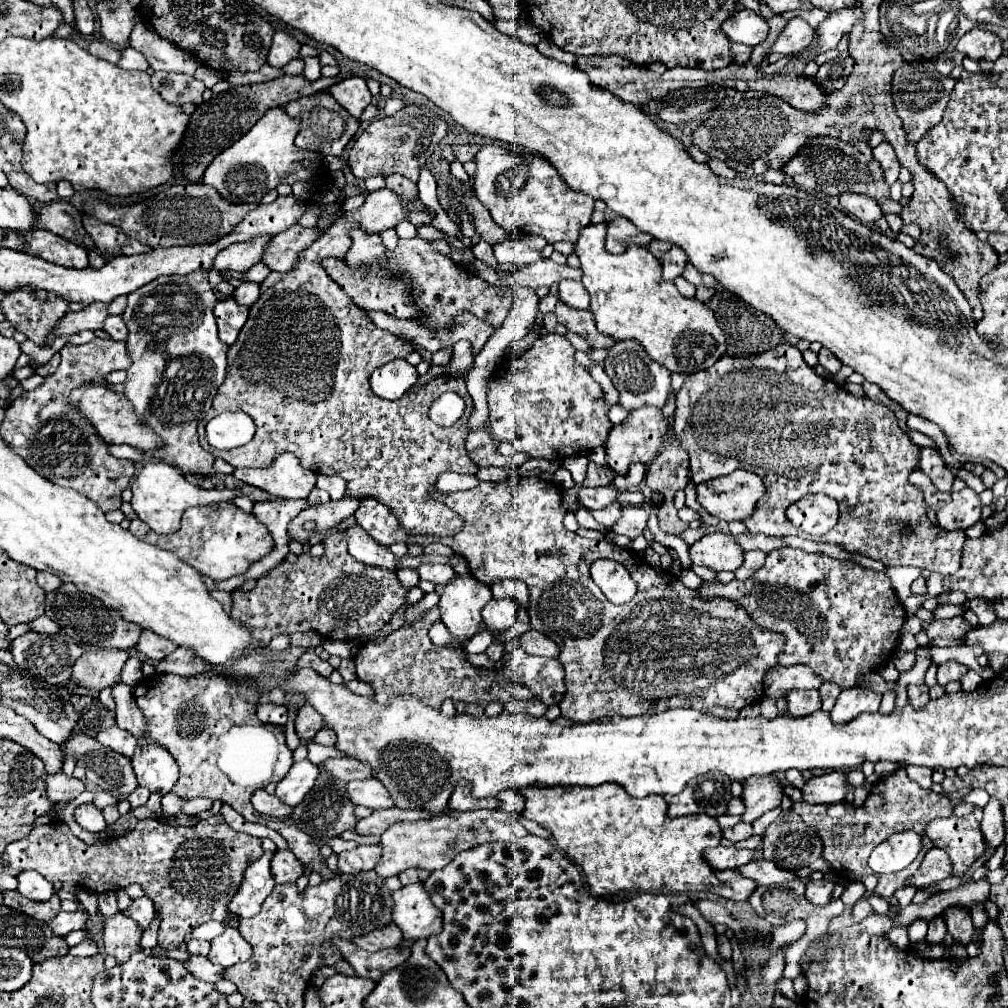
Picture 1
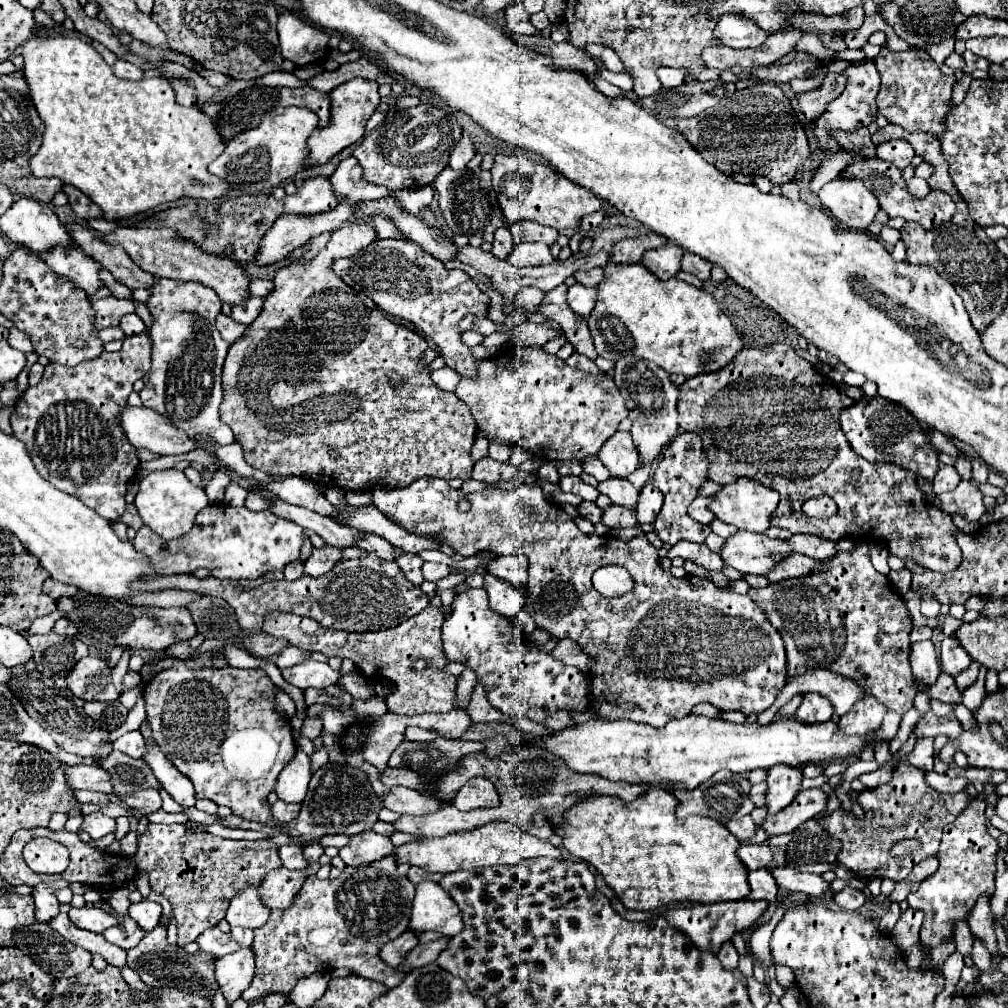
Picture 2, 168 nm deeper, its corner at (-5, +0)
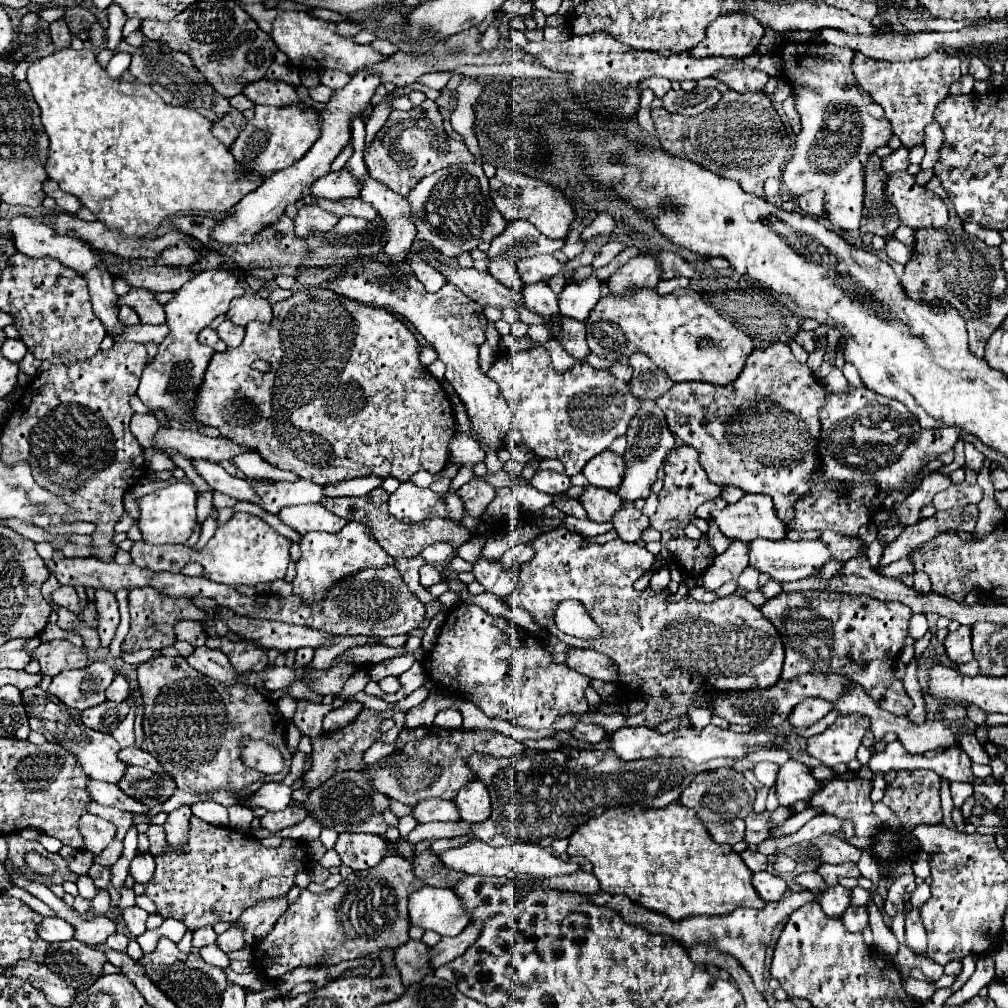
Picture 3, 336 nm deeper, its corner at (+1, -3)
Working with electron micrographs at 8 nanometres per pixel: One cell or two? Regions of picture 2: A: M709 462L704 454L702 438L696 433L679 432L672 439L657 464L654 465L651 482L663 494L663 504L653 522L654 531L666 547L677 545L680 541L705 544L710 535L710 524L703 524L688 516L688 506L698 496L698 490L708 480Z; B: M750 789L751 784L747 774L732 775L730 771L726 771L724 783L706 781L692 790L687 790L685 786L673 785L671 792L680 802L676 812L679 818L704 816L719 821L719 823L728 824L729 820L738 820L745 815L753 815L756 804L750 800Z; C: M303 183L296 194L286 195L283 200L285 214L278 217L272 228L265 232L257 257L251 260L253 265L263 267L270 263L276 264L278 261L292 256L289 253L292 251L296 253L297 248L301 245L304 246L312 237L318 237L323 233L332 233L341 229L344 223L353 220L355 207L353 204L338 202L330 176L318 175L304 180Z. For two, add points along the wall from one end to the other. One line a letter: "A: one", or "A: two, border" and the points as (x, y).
A: one
B: one
C: two, border (339, 202), (330, 210), (325, 210), (322, 213), (285, 214)

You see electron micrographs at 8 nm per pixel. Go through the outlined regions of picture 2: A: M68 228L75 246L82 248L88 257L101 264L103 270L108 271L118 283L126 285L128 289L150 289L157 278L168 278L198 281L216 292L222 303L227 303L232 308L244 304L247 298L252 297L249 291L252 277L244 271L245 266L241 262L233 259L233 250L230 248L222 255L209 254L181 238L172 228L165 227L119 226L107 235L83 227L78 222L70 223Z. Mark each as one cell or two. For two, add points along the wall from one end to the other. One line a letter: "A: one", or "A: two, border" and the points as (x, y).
A: two, border (95, 231), (94, 234), (105, 242), (119, 244), (134, 262), (156, 278)

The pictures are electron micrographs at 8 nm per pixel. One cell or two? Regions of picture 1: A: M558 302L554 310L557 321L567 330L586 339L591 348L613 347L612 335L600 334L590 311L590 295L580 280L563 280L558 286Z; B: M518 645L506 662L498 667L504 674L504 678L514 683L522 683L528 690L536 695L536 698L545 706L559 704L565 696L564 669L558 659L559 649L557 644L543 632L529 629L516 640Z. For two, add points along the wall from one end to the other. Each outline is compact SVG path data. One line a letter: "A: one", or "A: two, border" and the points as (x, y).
A: two, border (558, 301), (561, 300), (572, 308), (589, 310)
B: two, border (518, 647), (529, 654), (557, 658)

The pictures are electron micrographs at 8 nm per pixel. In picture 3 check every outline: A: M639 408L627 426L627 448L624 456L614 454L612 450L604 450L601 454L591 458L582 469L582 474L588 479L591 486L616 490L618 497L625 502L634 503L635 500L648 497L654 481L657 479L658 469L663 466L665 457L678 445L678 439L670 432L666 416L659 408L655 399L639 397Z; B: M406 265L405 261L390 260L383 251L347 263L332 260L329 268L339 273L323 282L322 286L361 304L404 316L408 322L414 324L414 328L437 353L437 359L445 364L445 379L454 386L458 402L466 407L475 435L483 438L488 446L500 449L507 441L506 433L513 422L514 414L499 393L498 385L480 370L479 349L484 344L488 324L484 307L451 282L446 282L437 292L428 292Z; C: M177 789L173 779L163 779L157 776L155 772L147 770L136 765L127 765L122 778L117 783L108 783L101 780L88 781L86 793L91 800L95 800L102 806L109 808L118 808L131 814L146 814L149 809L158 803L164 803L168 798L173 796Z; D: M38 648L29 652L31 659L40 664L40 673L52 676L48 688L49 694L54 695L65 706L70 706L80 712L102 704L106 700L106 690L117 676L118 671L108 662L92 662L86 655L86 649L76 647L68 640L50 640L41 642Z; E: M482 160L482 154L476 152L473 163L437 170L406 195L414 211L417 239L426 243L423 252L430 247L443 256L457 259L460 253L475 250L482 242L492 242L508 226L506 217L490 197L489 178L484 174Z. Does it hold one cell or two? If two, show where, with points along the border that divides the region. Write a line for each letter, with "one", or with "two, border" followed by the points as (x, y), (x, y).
A: two, border (624, 456), (625, 471), (616, 489)
B: one
C: two, border (117, 783), (123, 791), (141, 801), (148, 809)
D: two, border (89, 665), (62, 669), (52, 677)
E: one

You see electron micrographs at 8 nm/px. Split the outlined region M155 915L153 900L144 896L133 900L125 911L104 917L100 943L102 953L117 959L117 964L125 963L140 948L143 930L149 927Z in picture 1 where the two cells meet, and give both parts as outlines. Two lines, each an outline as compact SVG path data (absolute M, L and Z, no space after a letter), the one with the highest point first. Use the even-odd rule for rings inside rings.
M141 897L132 901L131 906L122 912L137 923L137 926L144 930L149 927L156 915L156 909L153 906L153 900L149 897Z
M122 911L113 917L104 917L102 925L101 951L117 959L117 964L125 963L140 948L139 941L143 930L133 919L126 917Z

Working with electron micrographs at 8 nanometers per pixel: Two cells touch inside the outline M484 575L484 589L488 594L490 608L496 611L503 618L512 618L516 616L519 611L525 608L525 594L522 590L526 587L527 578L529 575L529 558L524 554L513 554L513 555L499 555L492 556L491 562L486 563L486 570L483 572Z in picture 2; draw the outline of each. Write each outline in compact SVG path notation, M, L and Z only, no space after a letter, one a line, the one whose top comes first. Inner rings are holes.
M524 554L492 556L491 562L486 563L486 570L518 589L524 589L529 575L529 558Z
M485 570L484 589L488 594L490 608L503 618L512 618L525 608L525 594L510 582L492 575L491 571Z

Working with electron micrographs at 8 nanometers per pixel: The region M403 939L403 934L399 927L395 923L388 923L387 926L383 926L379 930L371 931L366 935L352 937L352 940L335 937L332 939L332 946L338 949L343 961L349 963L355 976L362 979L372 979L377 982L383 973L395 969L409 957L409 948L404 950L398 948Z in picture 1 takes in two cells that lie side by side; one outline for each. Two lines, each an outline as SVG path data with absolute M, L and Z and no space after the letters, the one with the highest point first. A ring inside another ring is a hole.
M388 923L387 926L379 930L371 931L362 936L352 937L352 943L364 949L364 951L374 952L383 949L398 948L403 941L402 931L395 923Z
M335 937L332 939L332 946L338 949L343 961L349 963L355 976L362 979L372 979L377 982L378 979L401 965L409 957L410 949L389 948L382 951L364 951L352 940Z

